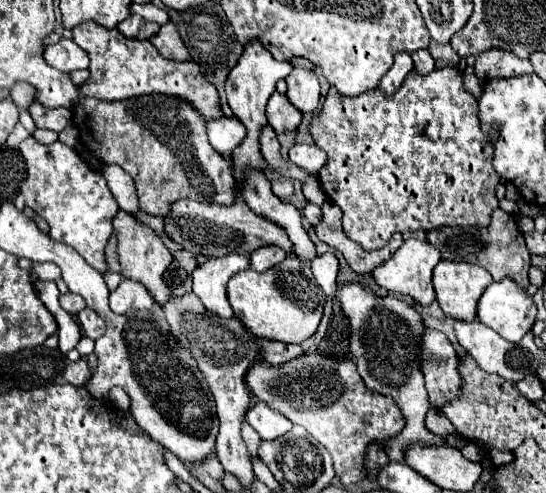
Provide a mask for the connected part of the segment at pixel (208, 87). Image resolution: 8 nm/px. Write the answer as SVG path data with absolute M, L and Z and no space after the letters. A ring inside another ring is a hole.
M82 22L72 30L74 42L90 56L90 80L80 86L82 96L98 100L128 100L144 94L166 94L188 102L204 120L220 118L218 90L210 84L196 62L174 62L164 58L150 40L130 40L118 28L104 28L96 22Z

